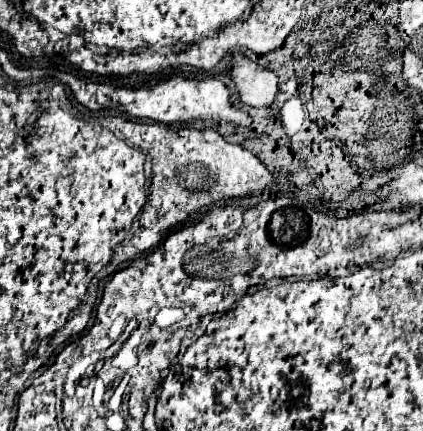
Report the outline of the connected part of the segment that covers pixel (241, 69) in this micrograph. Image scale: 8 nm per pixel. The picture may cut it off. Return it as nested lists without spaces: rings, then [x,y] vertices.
[[[242,53],[230,59],[230,77],[238,89],[240,101],[252,107],[268,107],[278,93],[276,73],[260,67]]]

